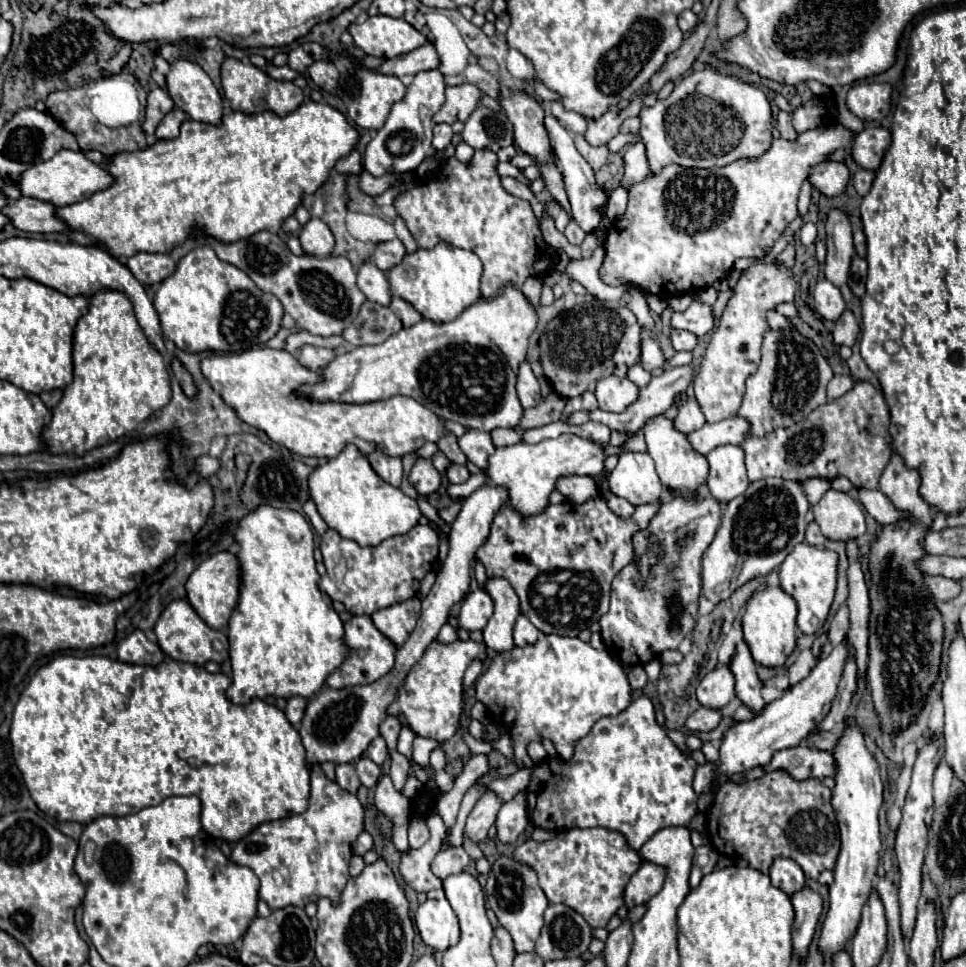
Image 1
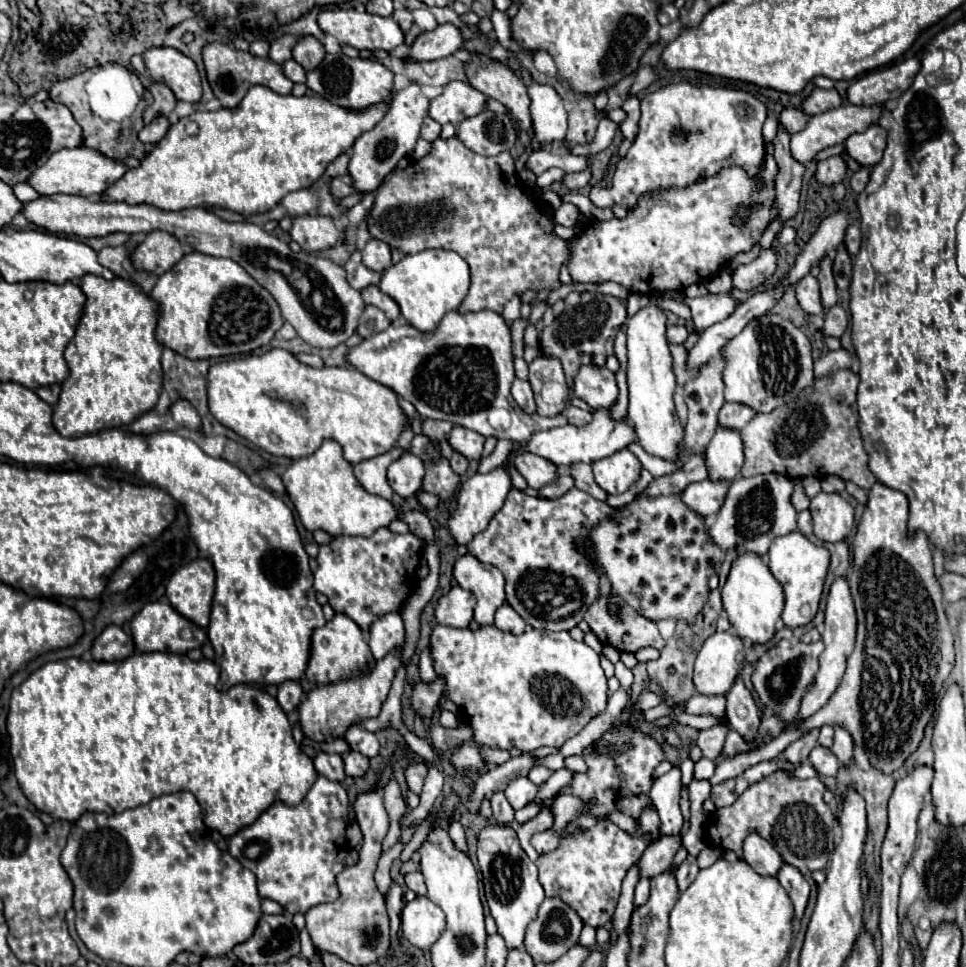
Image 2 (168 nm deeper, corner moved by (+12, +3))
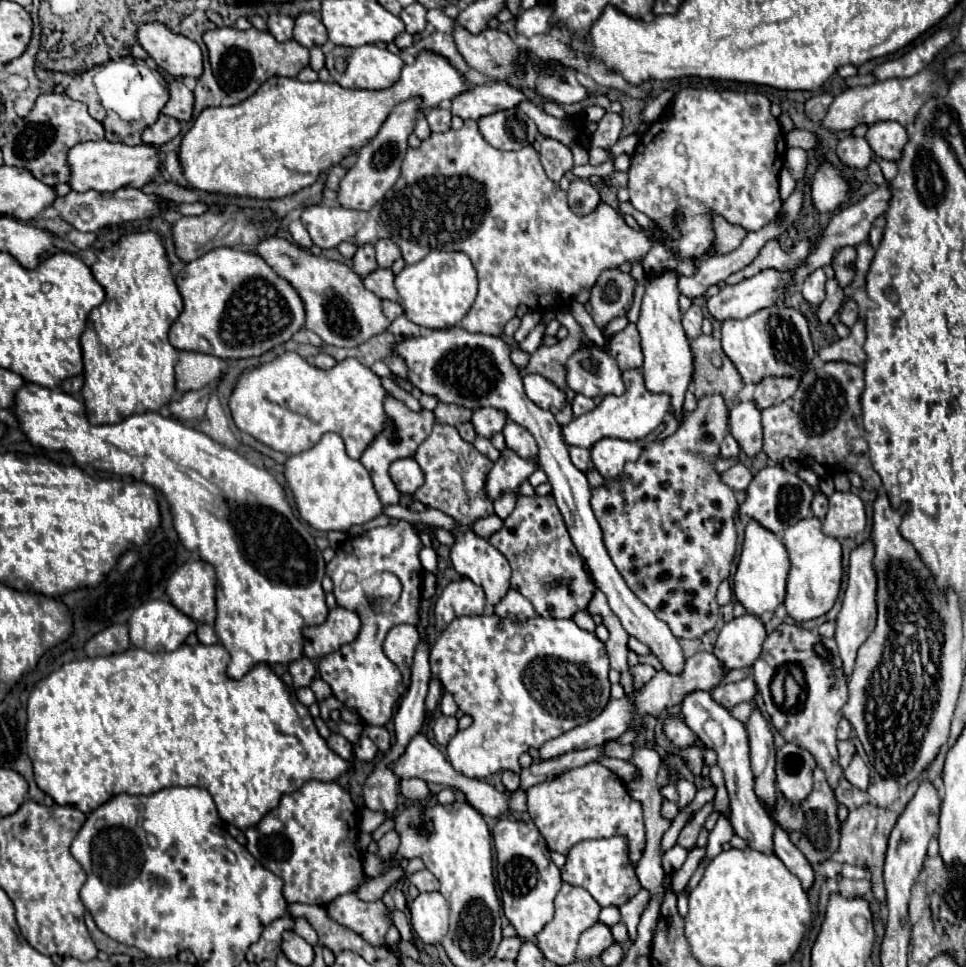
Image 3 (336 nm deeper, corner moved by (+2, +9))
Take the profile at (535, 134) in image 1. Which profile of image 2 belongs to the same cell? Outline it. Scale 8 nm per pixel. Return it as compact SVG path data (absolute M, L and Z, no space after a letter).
M473 58L465 64L465 74L473 88L481 90L487 98L501 102L521 130L531 128L531 100L525 90L525 82L521 82L517 72L497 60L491 60L487 68L481 68L477 58Z

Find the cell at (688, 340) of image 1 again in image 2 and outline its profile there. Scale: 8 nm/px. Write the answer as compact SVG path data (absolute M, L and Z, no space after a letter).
M675 324L675 326L667 328L667 340L671 344L683 344L687 340L687 336L689 336L689 332L685 330L683 324Z

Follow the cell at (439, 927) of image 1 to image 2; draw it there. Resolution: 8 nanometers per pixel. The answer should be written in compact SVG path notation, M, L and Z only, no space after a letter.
M417 896L401 912L401 930L413 946L427 950L443 934L445 914L427 896Z

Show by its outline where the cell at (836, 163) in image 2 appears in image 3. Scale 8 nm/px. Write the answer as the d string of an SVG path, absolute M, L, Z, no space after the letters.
M845 136L837 146L837 156L851 168L867 168L873 160L873 150L865 138Z

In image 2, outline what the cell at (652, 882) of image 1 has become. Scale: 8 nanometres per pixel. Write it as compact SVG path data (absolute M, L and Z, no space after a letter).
M665 836L665 838L659 838L657 842L649 844L637 862L641 876L653 878L653 876L665 872L673 864L673 858L675 858L675 852L679 846L681 846L679 836Z

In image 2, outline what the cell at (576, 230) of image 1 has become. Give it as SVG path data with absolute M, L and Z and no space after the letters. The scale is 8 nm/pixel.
M561 204L561 208L555 210L553 218L555 218L557 224L573 228L577 224L577 214L579 214L579 208L577 206L573 206L573 204Z

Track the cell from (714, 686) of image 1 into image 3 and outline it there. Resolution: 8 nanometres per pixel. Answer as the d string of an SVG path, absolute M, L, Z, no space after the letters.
M745 614L741 618L733 618L721 628L713 654L727 670L751 666L759 658L765 638L767 632L761 618Z

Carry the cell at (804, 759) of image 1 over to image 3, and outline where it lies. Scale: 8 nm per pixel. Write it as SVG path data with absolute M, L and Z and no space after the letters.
M843 740L837 744L837 748L839 748L839 764L841 764L841 768L847 768L851 758L855 756L855 746L851 740Z

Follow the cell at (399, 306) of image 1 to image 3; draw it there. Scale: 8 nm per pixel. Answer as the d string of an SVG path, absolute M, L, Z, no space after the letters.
M377 268L375 272L371 272L369 276L363 278L363 284L367 290L371 290L373 294L377 294L379 298L387 298L387 300L399 300L397 296L397 290L393 286L393 272L391 270L383 270L383 268Z

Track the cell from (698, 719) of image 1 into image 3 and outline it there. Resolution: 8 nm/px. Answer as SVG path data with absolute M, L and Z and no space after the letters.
M745 678L741 682L733 682L733 684L723 684L723 686L717 686L711 696L717 704L721 704L723 708L731 710L733 706L741 704L741 702L747 702L751 700L753 696L757 694L757 686L751 678Z

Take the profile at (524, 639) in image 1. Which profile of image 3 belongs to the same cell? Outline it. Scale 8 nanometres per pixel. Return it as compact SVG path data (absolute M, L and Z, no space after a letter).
M509 590L499 604L495 604L495 614L501 618L509 618L513 622L523 622L527 618L535 616L535 610L531 606L531 602L519 592L519 590Z

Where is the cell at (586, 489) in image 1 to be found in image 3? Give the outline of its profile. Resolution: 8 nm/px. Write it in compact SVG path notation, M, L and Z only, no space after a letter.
M509 420L503 428L503 436L507 442L507 448L515 450L523 458L537 458L537 444L535 438L519 424Z

